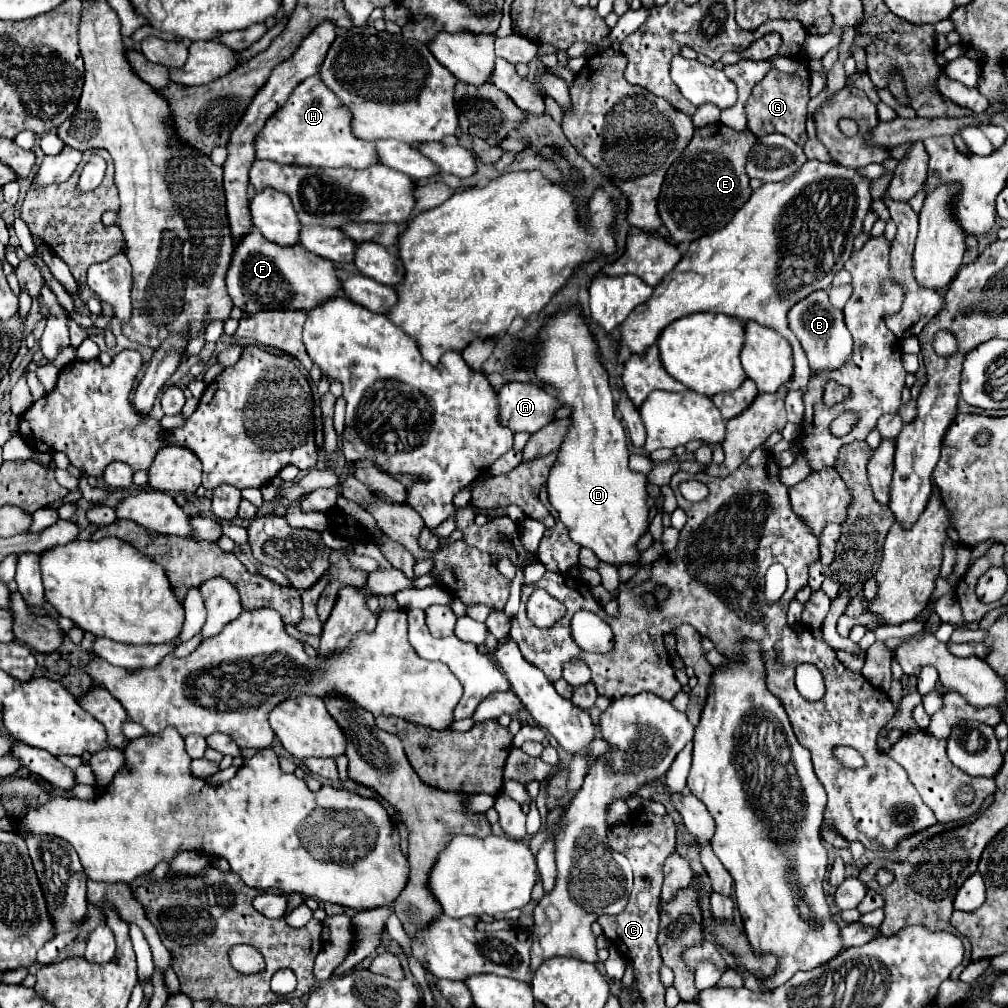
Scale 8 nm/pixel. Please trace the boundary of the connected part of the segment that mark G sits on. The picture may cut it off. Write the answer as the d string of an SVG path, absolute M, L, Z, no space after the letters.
M771 69L749 97L747 129L755 133L755 137L781 133L793 139L797 145L805 145L807 141L805 121L807 121L807 103L809 103L807 89L809 89L809 79L797 79L797 75L787 75L787 73L781 73L779 69Z

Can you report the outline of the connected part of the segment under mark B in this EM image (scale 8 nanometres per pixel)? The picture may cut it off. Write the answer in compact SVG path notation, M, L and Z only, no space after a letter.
M825 291L811 293L809 297L805 297L805 301L799 301L789 311L789 327L797 335L803 351L807 353L811 373L819 373L825 369L833 371L833 369L839 369L851 361L853 339L851 339L849 329L845 327L843 311L829 303L829 297Z

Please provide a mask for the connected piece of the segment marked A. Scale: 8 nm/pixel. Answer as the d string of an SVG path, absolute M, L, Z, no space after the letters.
M507 383L499 389L501 423L515 431L535 433L543 429L553 421L559 407L559 399L533 383Z

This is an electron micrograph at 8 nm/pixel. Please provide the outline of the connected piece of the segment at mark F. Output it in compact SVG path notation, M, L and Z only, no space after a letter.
M253 227L233 253L233 263L227 271L227 289L233 305L237 305L243 313L283 309L309 313L317 305L337 297L341 293L341 281L329 259L305 251L301 245L275 245L267 241L257 227Z

